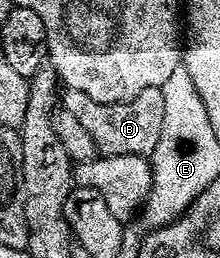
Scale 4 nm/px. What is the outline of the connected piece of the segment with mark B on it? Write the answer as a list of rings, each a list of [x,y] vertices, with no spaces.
[[[146,87],[142,95],[122,103],[98,103],[82,91],[65,88],[62,93],[62,107],[82,123],[82,128],[94,139],[97,154],[113,157],[114,155],[138,155],[148,157],[158,147],[158,138],[162,136],[163,104],[160,87]]]

